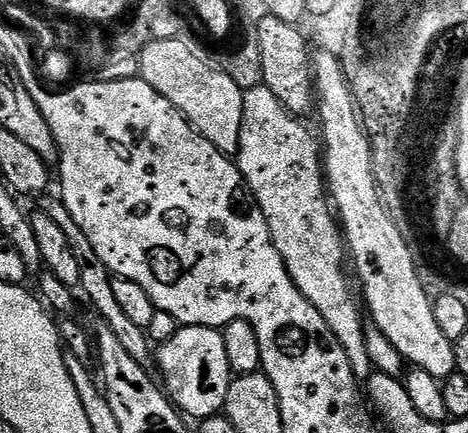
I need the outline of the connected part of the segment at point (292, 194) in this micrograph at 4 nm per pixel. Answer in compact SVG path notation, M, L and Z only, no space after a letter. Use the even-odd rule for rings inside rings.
M259 87L247 90L244 94L244 126L240 136L240 152L238 164L244 182L252 192L252 198L258 203L262 215L266 215L266 223L270 227L270 235L274 239L274 247L282 255L292 276L293 283L302 291L302 295L326 319L330 331L342 343L346 351L346 359L350 359L350 367L354 371L357 382L367 382L374 372L370 363L370 355L366 351L364 330L366 321L360 318L360 309L356 306L356 297L348 286L348 277L344 274L346 265L346 245L342 240L341 230L338 228L337 218L330 208L329 198L326 196L326 177L322 172L322 149L312 138L312 133L303 125L303 120L297 119L287 109L274 99L269 89Z

